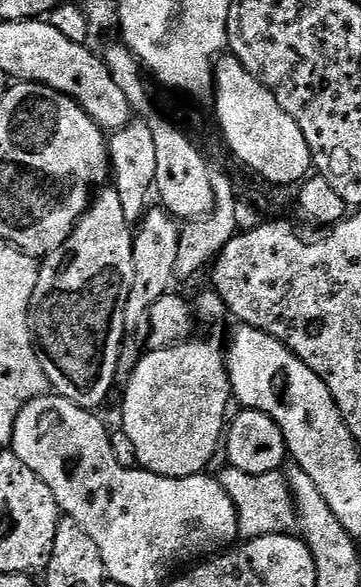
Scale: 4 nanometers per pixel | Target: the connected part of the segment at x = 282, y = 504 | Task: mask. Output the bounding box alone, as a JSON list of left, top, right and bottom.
[219,466,299,541]

